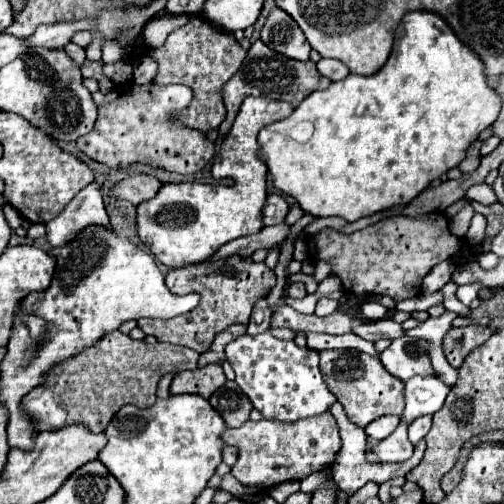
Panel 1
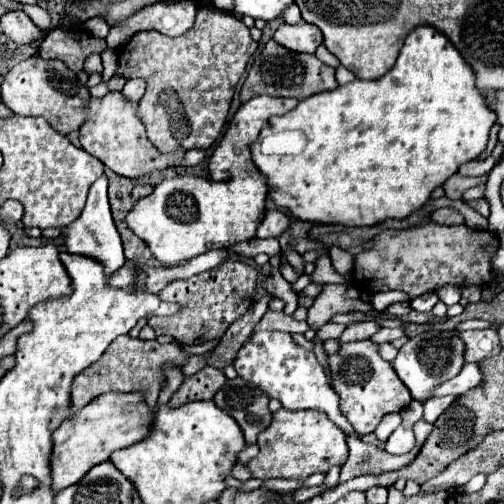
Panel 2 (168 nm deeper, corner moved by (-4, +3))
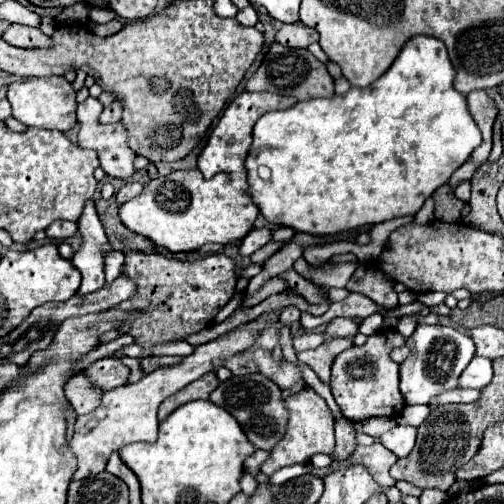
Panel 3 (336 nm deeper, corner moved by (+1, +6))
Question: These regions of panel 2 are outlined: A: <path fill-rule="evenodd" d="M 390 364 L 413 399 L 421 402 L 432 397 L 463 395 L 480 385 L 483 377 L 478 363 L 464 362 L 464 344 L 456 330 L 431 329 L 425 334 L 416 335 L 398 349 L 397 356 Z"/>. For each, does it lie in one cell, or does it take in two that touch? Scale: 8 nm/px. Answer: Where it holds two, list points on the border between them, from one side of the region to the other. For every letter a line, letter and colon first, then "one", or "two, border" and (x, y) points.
A: two, border (464, 362), (458, 373), (439, 383), (429, 392), (430, 397)

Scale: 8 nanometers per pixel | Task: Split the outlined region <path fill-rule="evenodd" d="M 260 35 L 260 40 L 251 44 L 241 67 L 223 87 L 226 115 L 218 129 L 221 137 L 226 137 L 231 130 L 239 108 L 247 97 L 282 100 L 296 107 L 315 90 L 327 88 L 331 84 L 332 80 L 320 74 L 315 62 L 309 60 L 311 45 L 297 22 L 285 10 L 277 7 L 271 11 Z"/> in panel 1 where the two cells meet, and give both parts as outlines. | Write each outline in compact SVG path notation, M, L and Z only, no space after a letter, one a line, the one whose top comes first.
M277 7L271 11L260 35L263 43L275 52L288 56L292 60L309 60L311 45L297 22L285 10Z
M261 39L253 42L250 47L246 58L241 63L241 67L237 69L234 76L223 87L223 101L226 108L226 115L218 129L218 134L221 137L226 137L226 134L231 130L233 121L245 98L254 96L282 100L282 102L287 102L296 107L309 94L315 92L315 90L327 88L332 81L330 78L320 74L315 62L311 60L292 60L288 56L279 54L279 52L275 52L272 48L269 48Z

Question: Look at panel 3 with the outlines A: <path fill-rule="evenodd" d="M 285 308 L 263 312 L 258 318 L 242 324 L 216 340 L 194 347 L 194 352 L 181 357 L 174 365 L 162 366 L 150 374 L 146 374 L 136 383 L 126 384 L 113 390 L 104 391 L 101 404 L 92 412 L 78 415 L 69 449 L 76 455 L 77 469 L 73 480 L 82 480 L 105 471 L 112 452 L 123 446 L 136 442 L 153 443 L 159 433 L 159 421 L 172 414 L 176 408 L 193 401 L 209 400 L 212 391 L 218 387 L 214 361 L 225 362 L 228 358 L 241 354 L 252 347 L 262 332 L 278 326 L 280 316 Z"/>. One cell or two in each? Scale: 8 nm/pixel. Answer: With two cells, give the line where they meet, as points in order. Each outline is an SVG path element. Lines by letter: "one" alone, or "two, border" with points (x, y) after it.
A: two, border (214, 371), (201, 375), (172, 393), (158, 407), (156, 416), (159, 420)

